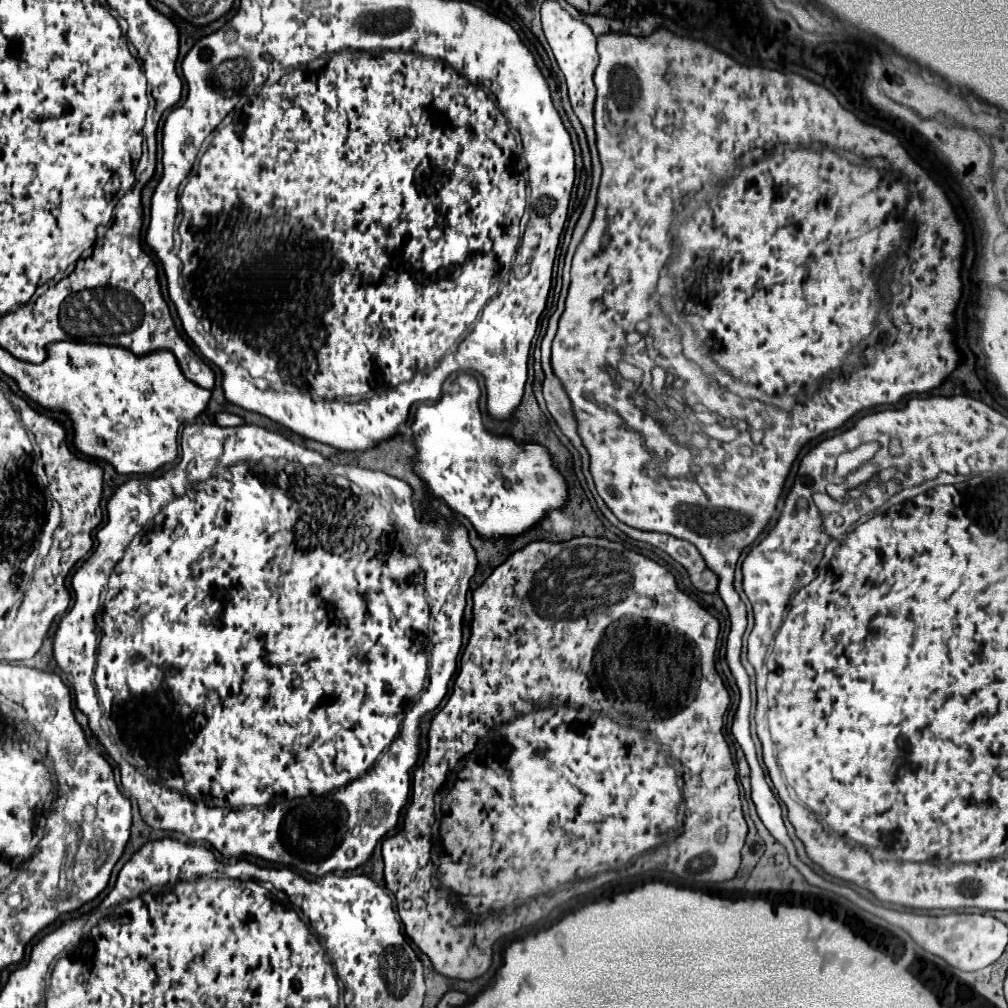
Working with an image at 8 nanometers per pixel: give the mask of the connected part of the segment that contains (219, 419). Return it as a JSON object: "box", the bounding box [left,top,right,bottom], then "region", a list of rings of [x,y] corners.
{"box":[216,413,244,427],"region":[[[218,413],[216,415],[216,423],[220,427],[238,427],[238,425],[244,423],[244,419],[238,417],[238,415],[232,415],[232,413]]]}

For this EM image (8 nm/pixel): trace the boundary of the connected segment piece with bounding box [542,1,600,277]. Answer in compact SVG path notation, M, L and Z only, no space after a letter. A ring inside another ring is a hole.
M546 1L542 5L542 27L544 27L544 35L554 51L554 57L566 77L566 85L568 85L568 95L570 95L570 105L576 113L576 117L580 119L584 131L586 131L586 137L588 137L588 145L590 145L590 153L592 153L592 167L594 167L594 181L592 181L592 189L590 189L590 197L582 209L582 215L574 227L574 235L572 235L572 241L570 241L570 247L568 247L568 253L566 253L566 265L564 265L564 277L568 277L568 265L570 265L570 259L574 255L574 249L578 247L580 239L584 237L590 221L592 221L592 213L594 213L594 205L596 205L596 187L598 187L598 179L600 179L600 159L598 159L598 151L596 151L596 135L594 135L594 101L596 101L596 87L594 87L594 81L592 81L592 75L594 75L594 69L596 69L596 63L598 63L598 53L596 53L596 37L592 33L592 29L570 17L558 3L554 1Z

